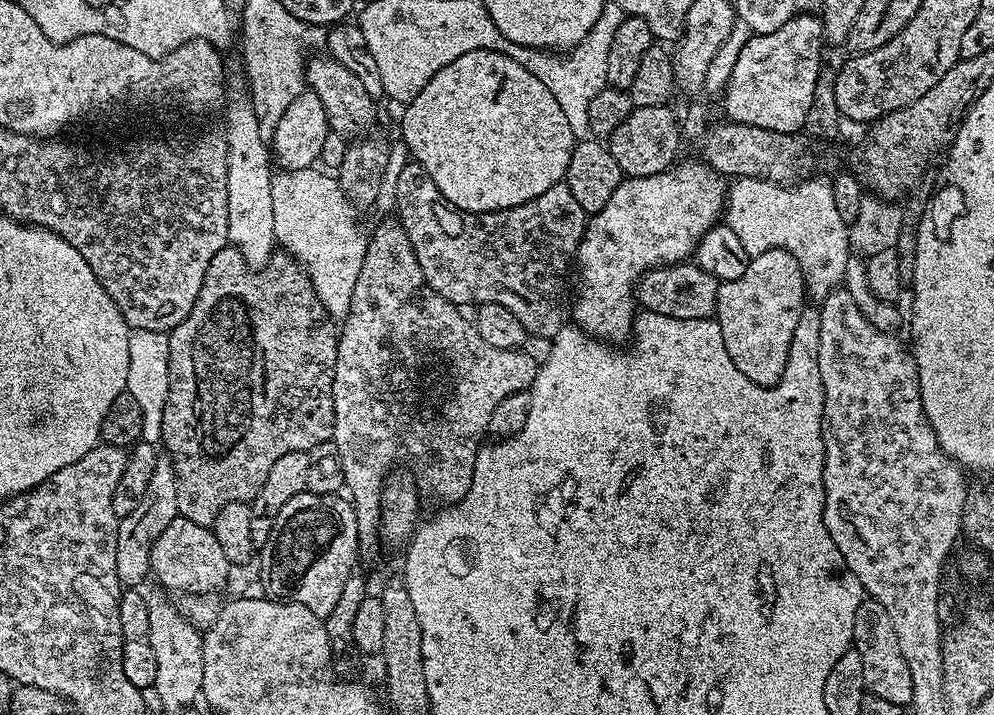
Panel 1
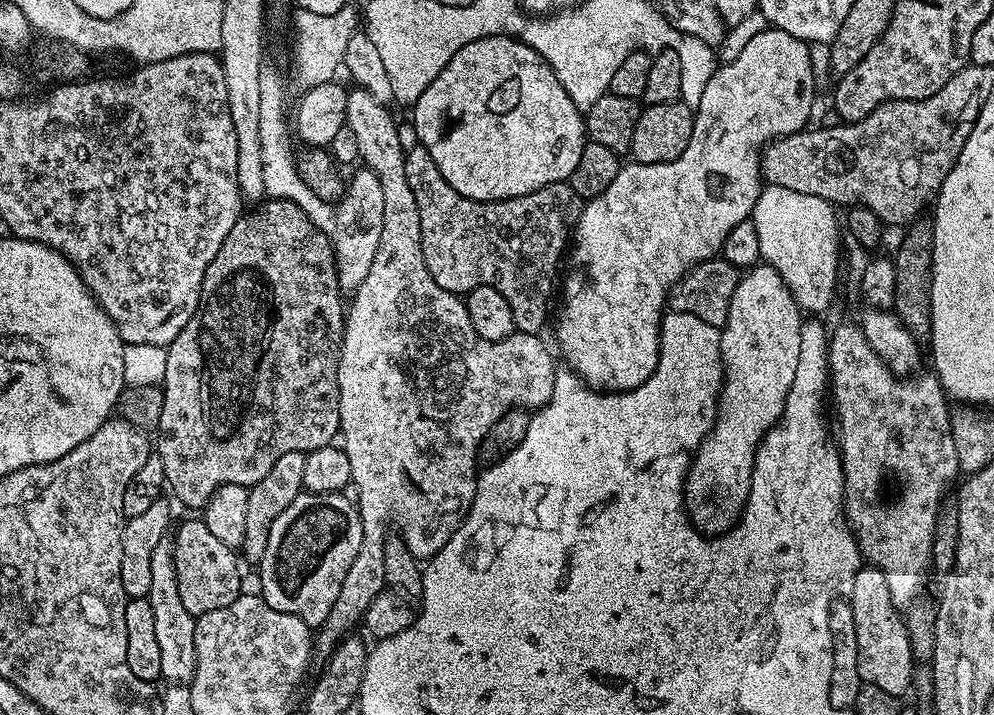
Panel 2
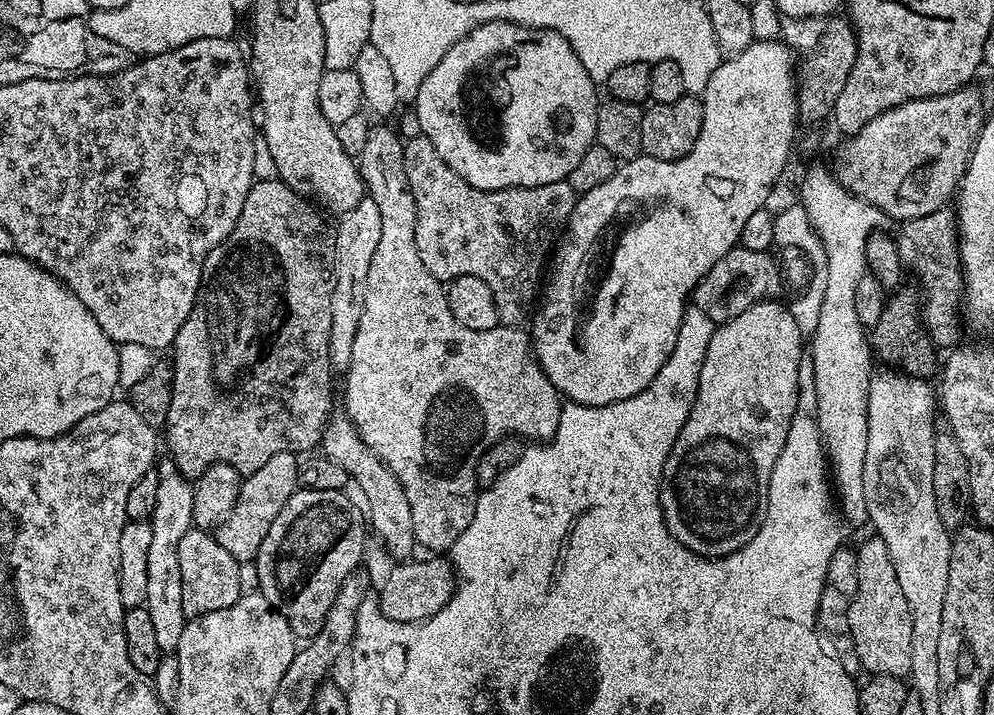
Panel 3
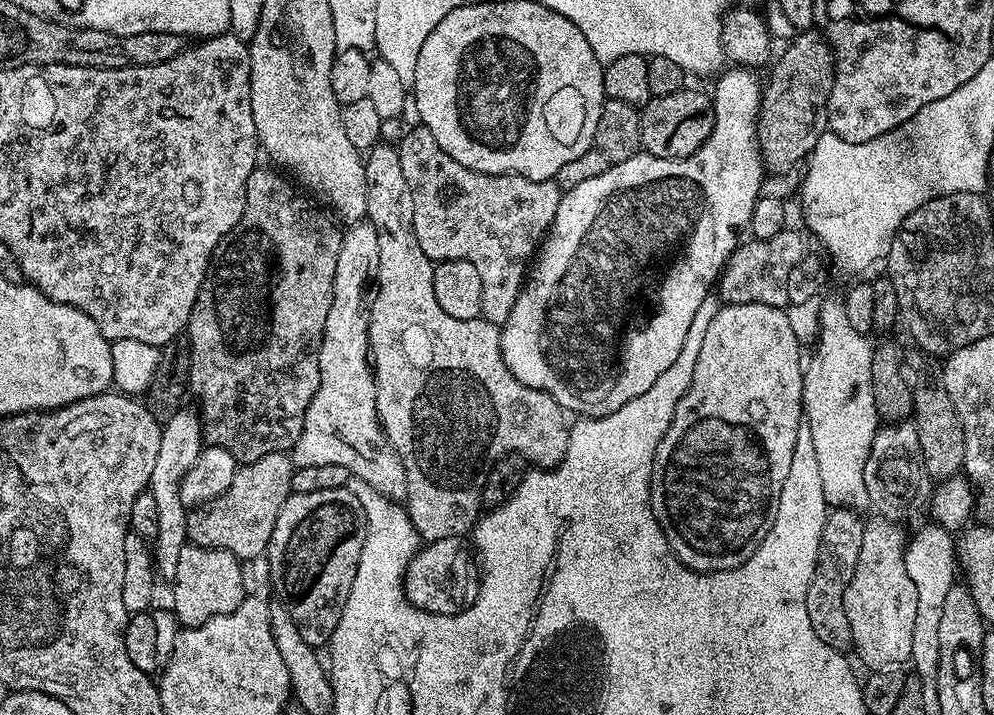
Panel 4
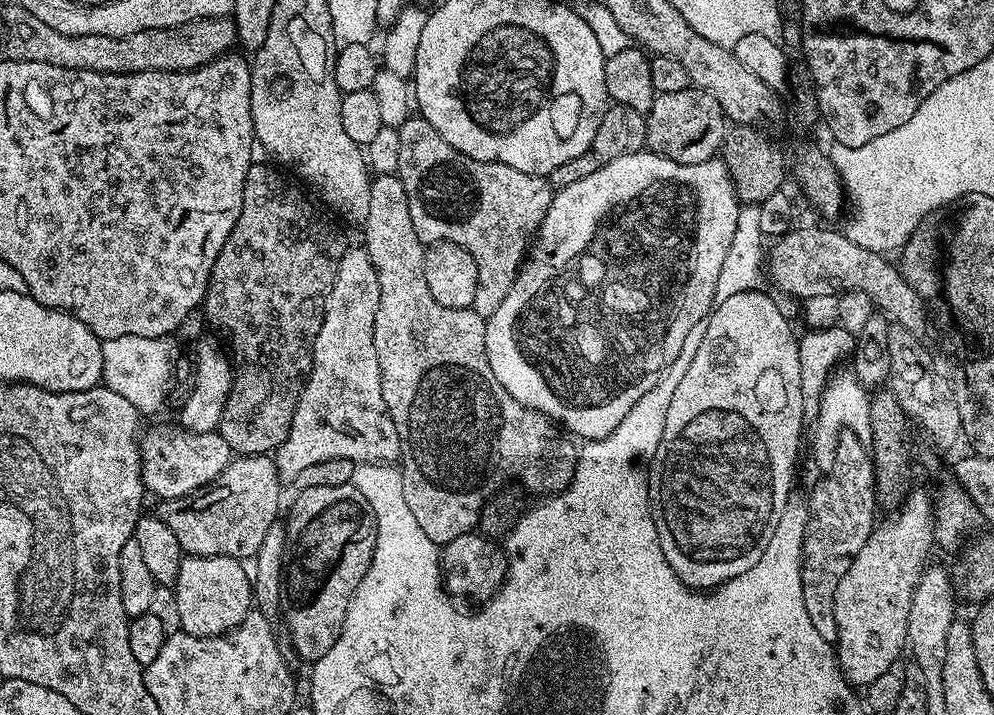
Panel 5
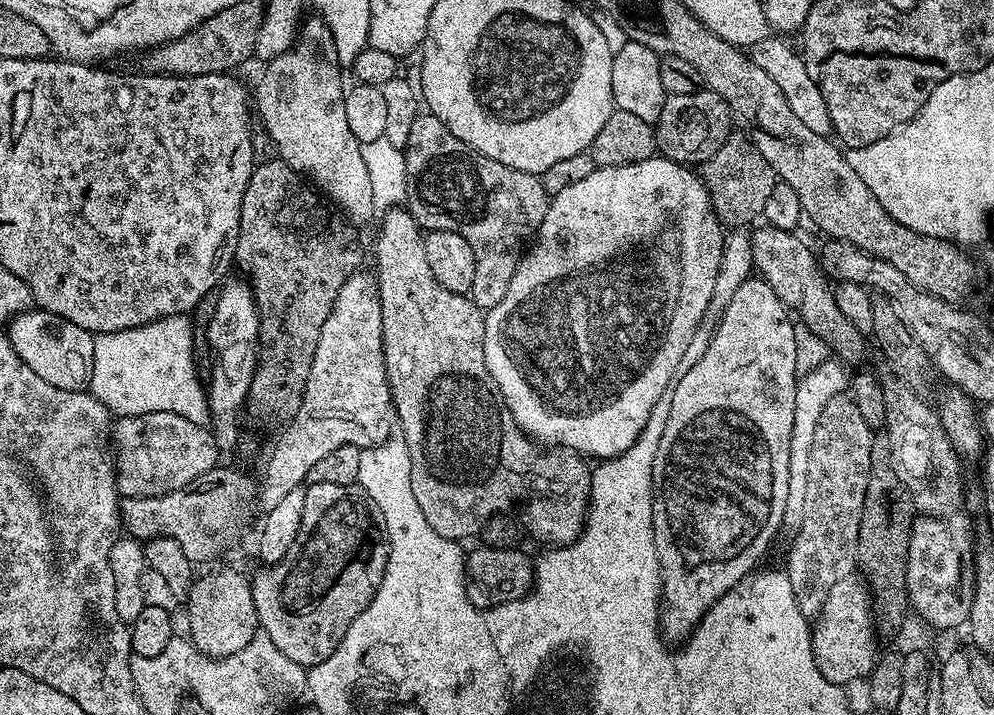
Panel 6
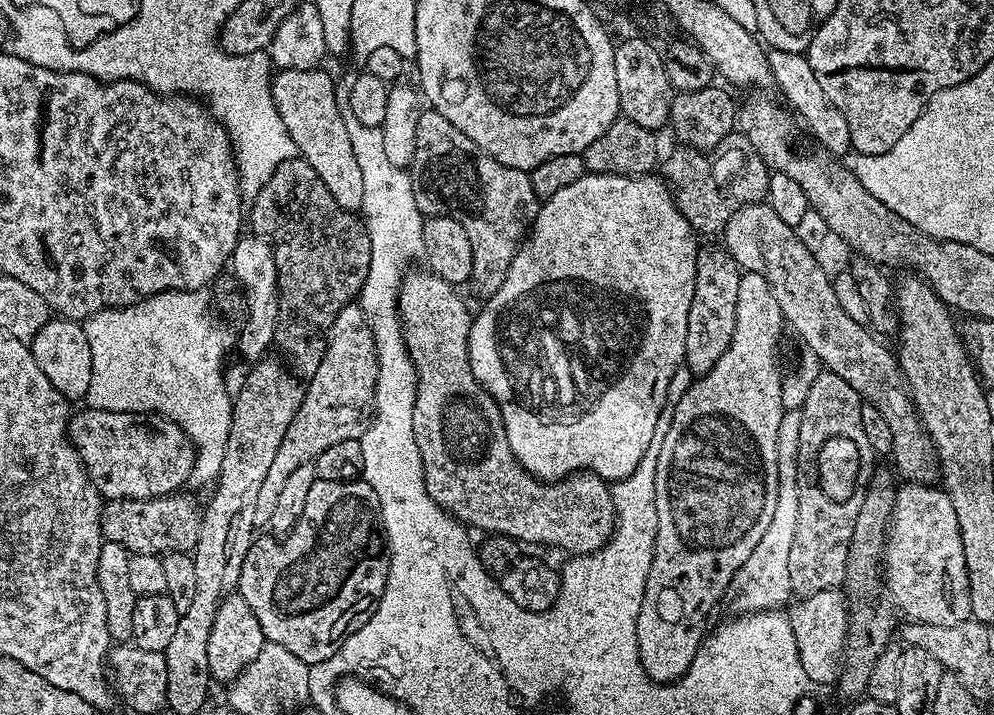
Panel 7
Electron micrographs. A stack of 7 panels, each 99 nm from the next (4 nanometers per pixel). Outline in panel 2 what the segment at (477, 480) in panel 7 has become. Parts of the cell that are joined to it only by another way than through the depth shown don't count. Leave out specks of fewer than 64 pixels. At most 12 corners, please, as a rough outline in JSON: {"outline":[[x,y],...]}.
{"outline":[[353,87],[382,238],[338,362],[355,499],[417,561],[476,497],[476,450],[548,404],[535,332],[498,342],[422,258],[398,120]]}

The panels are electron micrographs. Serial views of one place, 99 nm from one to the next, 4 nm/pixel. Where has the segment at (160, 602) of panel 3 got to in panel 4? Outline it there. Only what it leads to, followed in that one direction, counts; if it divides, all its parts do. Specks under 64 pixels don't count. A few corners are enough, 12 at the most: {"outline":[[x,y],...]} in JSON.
{"outline":[[182,406],[161,427],[147,491],[158,506],[154,563],[178,570],[189,543],[180,487],[202,451],[199,415]]}

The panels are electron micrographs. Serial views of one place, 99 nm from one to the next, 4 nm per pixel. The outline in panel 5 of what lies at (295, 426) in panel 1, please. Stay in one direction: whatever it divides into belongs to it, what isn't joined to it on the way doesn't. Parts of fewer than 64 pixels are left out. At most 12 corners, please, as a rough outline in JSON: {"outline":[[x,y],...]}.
{"outline":[[260,162],[214,262],[218,431],[286,442],[343,234]]}

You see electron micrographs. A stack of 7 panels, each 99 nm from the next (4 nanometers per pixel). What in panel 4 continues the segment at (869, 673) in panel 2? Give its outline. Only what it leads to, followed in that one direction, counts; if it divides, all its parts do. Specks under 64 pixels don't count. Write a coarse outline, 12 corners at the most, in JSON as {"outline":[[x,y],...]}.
{"outline":[[865,523],[844,591],[852,648],[868,670],[904,666],[918,590],[906,532]]}

